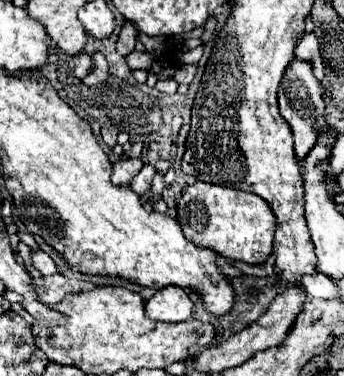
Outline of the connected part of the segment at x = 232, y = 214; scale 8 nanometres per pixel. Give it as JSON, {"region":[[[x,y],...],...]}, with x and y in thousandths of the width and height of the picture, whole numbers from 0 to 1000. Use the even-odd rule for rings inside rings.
{"region":[[[564,484],[535,500],[512,564],[517,564],[517,590],[535,612],[535,628],[552,644],[564,644],[570,654],[610,660],[663,691],[767,702],[791,670],[802,580],[779,537],[767,537],[744,516],[651,500],[651,495],[628,495],[605,484]]]}

